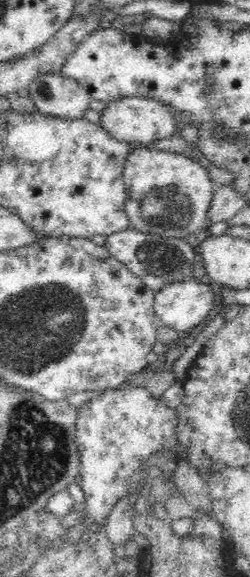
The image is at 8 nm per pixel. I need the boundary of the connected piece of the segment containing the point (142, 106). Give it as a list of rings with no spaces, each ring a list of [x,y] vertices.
[[[128,97],[110,102],[101,112],[100,127],[112,138],[133,145],[143,143],[150,145],[153,141],[170,138],[178,134],[178,118],[170,105],[144,97]]]

